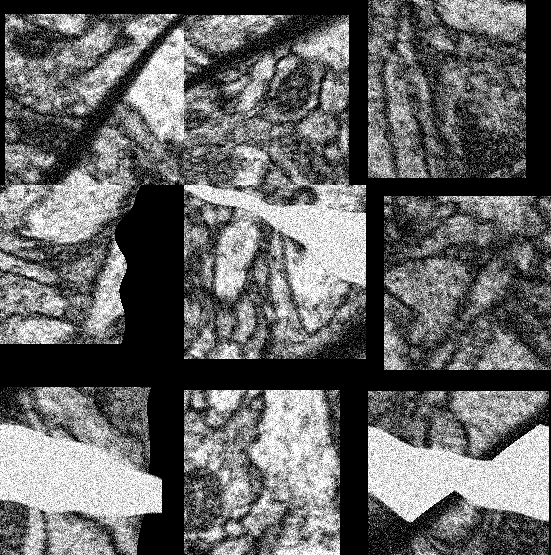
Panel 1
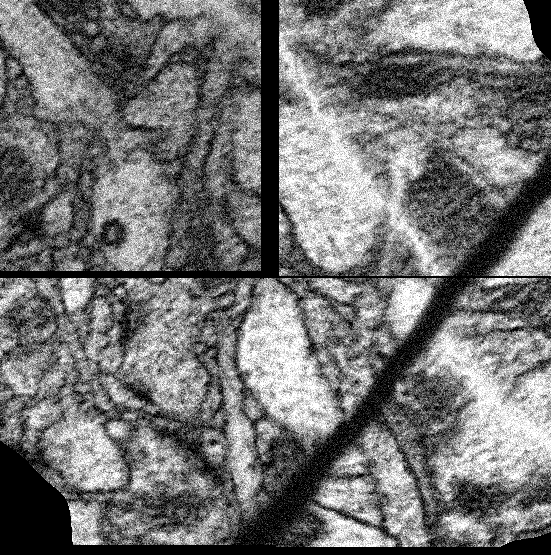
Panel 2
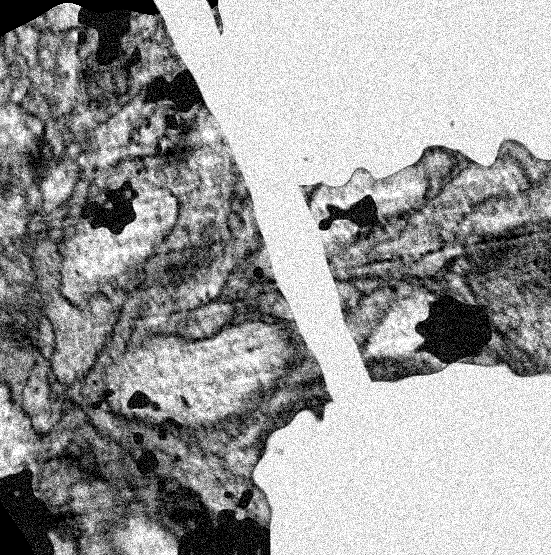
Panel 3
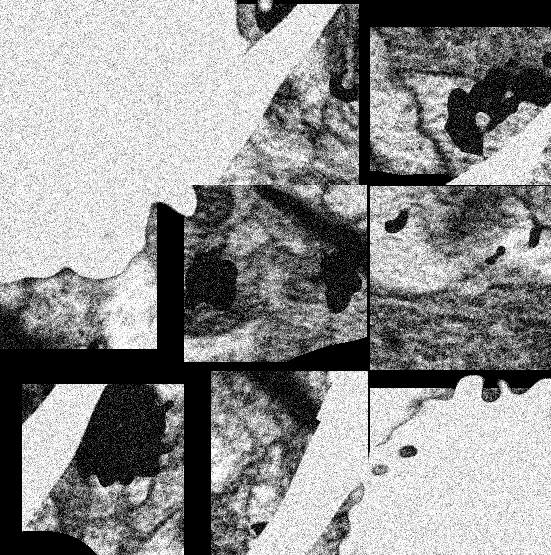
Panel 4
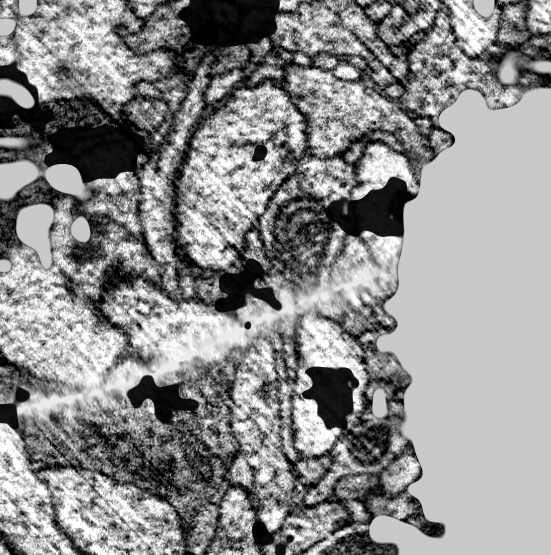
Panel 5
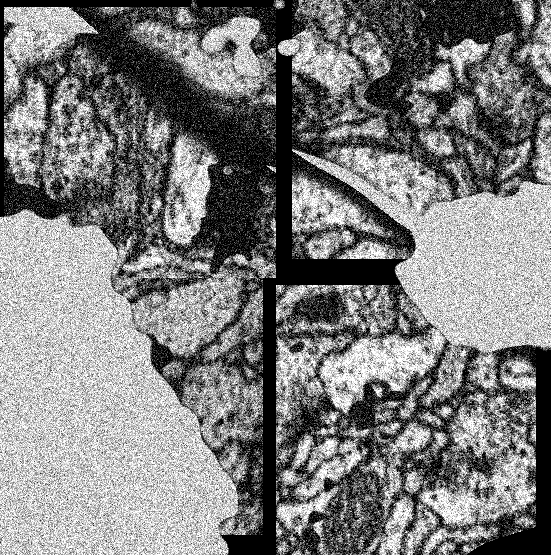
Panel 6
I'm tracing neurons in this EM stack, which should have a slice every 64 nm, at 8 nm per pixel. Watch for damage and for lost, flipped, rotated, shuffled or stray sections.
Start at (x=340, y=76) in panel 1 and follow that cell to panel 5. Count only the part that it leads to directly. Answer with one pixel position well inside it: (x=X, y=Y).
(x=309, y=470)

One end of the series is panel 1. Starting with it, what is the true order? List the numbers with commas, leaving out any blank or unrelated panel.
1, 2, 3, 6, 4, 5

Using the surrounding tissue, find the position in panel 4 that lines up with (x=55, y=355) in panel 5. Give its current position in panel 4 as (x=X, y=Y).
(x=408, y=266)

